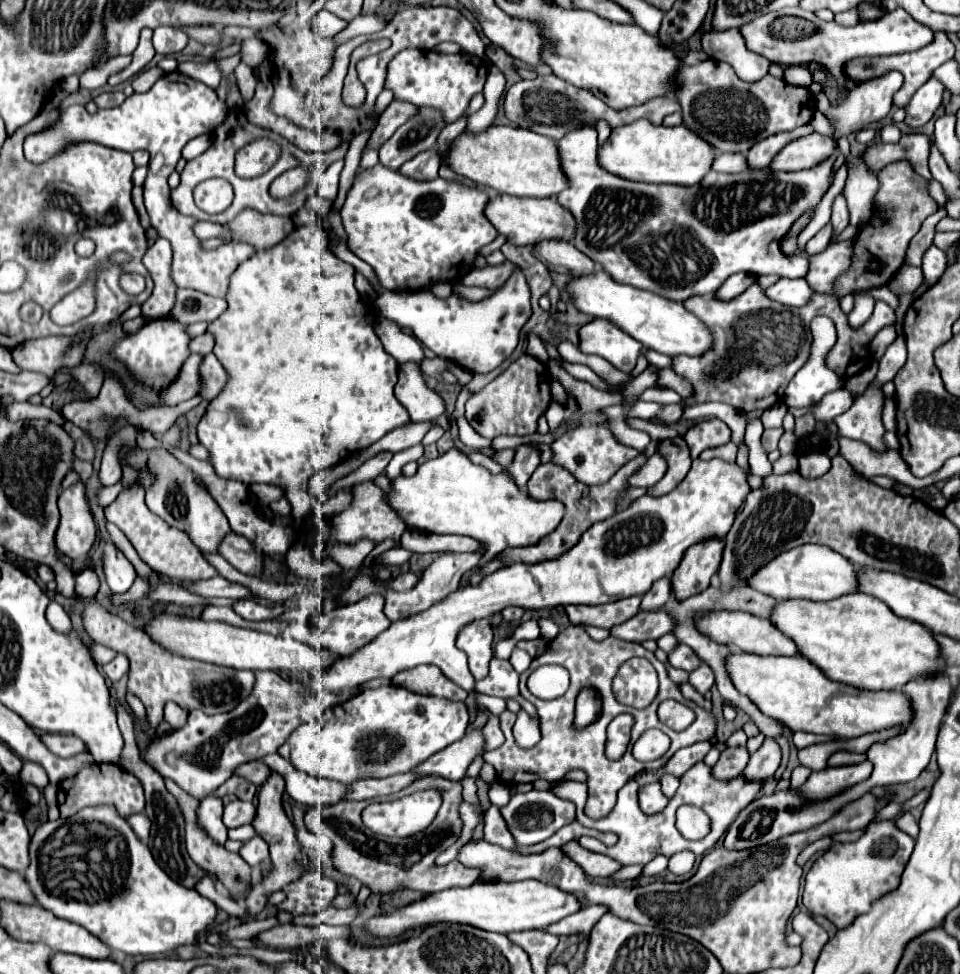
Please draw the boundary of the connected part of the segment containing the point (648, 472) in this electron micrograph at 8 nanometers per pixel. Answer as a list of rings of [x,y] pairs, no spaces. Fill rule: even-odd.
[[[656,453],[648,457],[648,463],[644,463],[644,467],[640,467],[640,471],[636,471],[636,475],[628,479],[628,483],[632,483],[632,487],[652,487],[654,483],[660,481],[664,471],[666,471],[666,461],[662,461],[662,457]]]

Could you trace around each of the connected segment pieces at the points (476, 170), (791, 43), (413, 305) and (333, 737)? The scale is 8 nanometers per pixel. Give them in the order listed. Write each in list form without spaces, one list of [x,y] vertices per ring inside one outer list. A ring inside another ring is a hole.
[[[494,125],[482,133],[464,131],[452,139],[442,161],[454,173],[464,175],[478,185],[492,187],[498,193],[518,197],[556,197],[568,187],[568,181],[560,169],[560,157],[554,141],[522,127]]]
[[[786,7],[768,15],[760,15],[752,19],[752,23],[744,23],[744,27],[738,27],[738,31],[740,35],[744,35],[746,47],[766,57],[770,63],[778,63],[782,67],[820,63],[830,71],[834,79],[842,77],[842,65],[848,59],[886,55],[886,49],[902,49],[902,45],[928,45],[934,39],[934,33],[928,31],[926,25],[914,21],[904,9],[894,9],[892,13],[886,13],[878,21],[866,21],[854,27],[842,27],[836,21],[832,23],[820,21],[812,13],[800,7]],[[784,17],[798,17],[802,21],[796,19],[796,27],[786,29]]]
[[[516,267],[508,281],[498,287],[490,297],[470,303],[456,295],[448,299],[438,299],[430,291],[416,293],[396,293],[384,291],[376,299],[376,309],[382,317],[392,319],[400,327],[410,327],[414,337],[440,357],[446,357],[472,373],[488,373],[496,369],[504,359],[512,355],[518,345],[520,329],[530,319],[530,287]]]
[[[386,685],[378,689],[366,689],[356,697],[352,697],[350,701],[324,711],[318,719],[304,723],[296,731],[292,731],[292,735],[288,737],[288,743],[292,747],[290,761],[294,763],[294,767],[306,771],[308,775],[340,783],[352,783],[368,777],[390,777],[396,773],[408,773],[416,763],[426,761],[430,755],[462,739],[466,727],[468,727],[468,709],[462,701],[418,695],[398,685]]]

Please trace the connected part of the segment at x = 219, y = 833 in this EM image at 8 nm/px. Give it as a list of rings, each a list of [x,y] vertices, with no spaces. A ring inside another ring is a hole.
[[[208,797],[200,803],[198,807],[198,817],[200,817],[200,823],[202,827],[208,831],[208,835],[224,845],[226,839],[228,839],[228,829],[226,825],[222,823],[222,799],[220,797]]]

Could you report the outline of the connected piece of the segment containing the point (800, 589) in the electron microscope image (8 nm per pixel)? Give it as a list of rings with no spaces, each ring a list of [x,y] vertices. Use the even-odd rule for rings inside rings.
[[[800,545],[778,555],[776,559],[760,567],[760,571],[756,571],[756,575],[752,575],[752,579],[748,579],[746,585],[764,595],[774,597],[776,601],[784,599],[830,601],[840,595],[858,591],[856,567],[846,557],[824,545]]]

